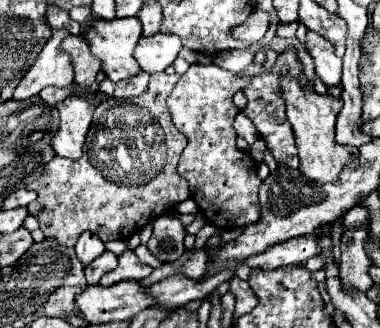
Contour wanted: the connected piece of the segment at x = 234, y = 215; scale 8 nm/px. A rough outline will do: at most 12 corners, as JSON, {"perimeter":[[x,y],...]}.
{"perimeter":[[191,65],[167,99],[177,171],[215,227],[259,219],[257,163],[237,149],[249,75]]}

